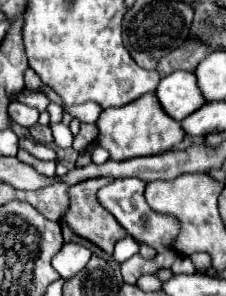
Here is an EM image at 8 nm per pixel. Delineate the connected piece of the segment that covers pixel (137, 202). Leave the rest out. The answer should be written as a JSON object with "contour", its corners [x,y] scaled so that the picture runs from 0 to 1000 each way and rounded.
{"contour":[[[504,601],[478,628],[434,642],[434,682],[451,703],[469,703],[549,770],[558,784],[602,804],[611,818],[646,818],[655,831],[673,831],[690,851],[726,851],[752,845],[761,811],[788,784],[779,770],[779,743],[761,743],[752,730],[708,730],[681,723],[646,676],[637,676],[637,628],[646,615],[611,608],[611,601]]]}

